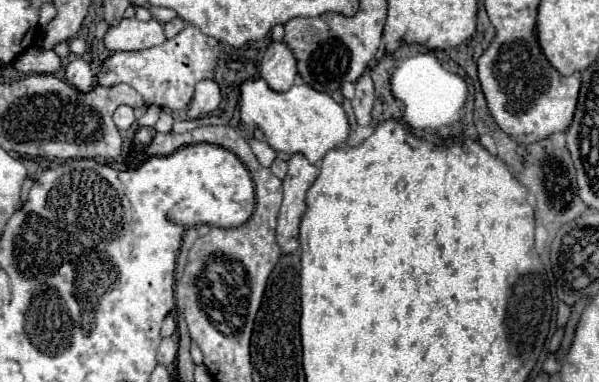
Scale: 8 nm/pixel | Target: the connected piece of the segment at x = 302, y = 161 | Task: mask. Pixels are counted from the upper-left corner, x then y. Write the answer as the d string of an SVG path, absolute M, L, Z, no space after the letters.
M294 154L288 162L288 174L284 178L284 202L278 214L276 242L286 254L298 250L298 226L306 212L306 192L314 184L318 168L310 164L302 154Z

